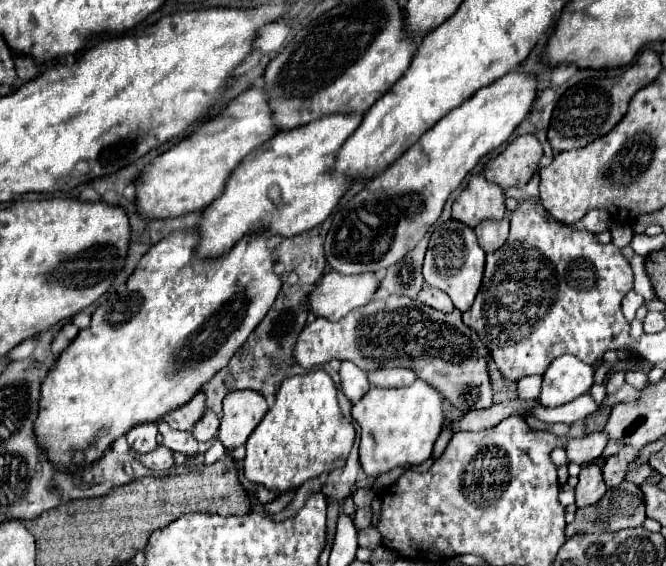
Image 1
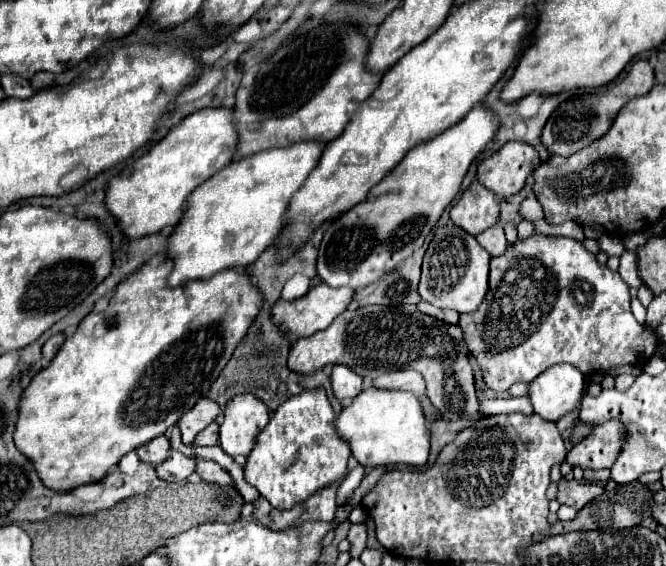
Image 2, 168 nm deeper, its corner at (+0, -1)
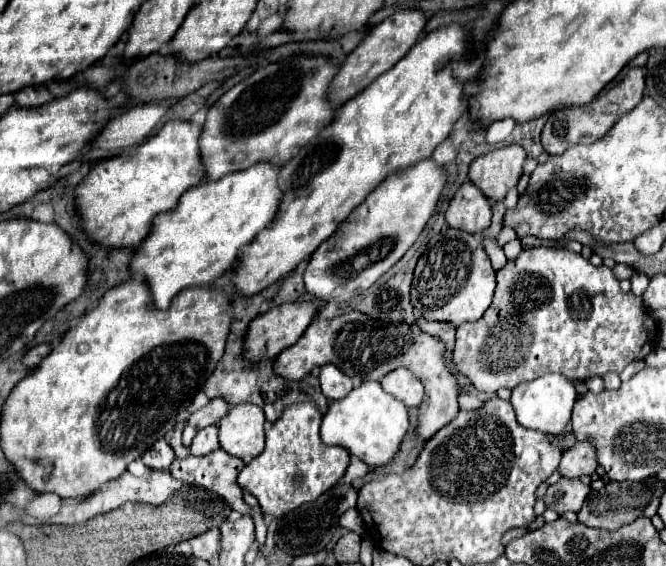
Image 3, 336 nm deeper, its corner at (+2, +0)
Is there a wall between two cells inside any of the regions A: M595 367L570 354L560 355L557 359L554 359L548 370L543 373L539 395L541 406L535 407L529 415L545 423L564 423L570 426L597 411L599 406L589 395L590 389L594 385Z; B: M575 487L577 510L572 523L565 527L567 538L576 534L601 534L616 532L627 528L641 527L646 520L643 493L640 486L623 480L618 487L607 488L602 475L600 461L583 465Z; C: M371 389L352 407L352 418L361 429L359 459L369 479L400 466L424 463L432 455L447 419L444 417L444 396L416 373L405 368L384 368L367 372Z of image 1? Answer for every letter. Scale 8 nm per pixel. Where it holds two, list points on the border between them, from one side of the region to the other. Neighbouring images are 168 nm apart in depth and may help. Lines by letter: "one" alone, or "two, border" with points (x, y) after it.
A: two, border (588, 394), (581, 394), (574, 400), (558, 406), (541, 406)
B: two, border (607, 488), (597, 501), (577, 508)
C: two, border (417, 378), (405, 386), (371, 386)

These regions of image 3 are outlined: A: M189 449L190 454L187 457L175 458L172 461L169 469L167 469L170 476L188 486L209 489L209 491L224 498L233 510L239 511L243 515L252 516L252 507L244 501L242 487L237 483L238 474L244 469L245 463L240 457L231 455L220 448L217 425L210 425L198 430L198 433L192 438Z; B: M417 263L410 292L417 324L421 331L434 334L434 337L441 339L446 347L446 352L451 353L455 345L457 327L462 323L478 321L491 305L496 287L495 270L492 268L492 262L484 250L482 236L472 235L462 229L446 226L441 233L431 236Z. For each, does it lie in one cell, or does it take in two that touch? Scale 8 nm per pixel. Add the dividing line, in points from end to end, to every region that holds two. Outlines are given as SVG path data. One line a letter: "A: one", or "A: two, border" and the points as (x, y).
A: two, border (219, 448), (201, 455), (190, 453)
B: two, border (416, 317), (423, 316), (435, 320), (444, 320), (450, 322), (456, 328)

